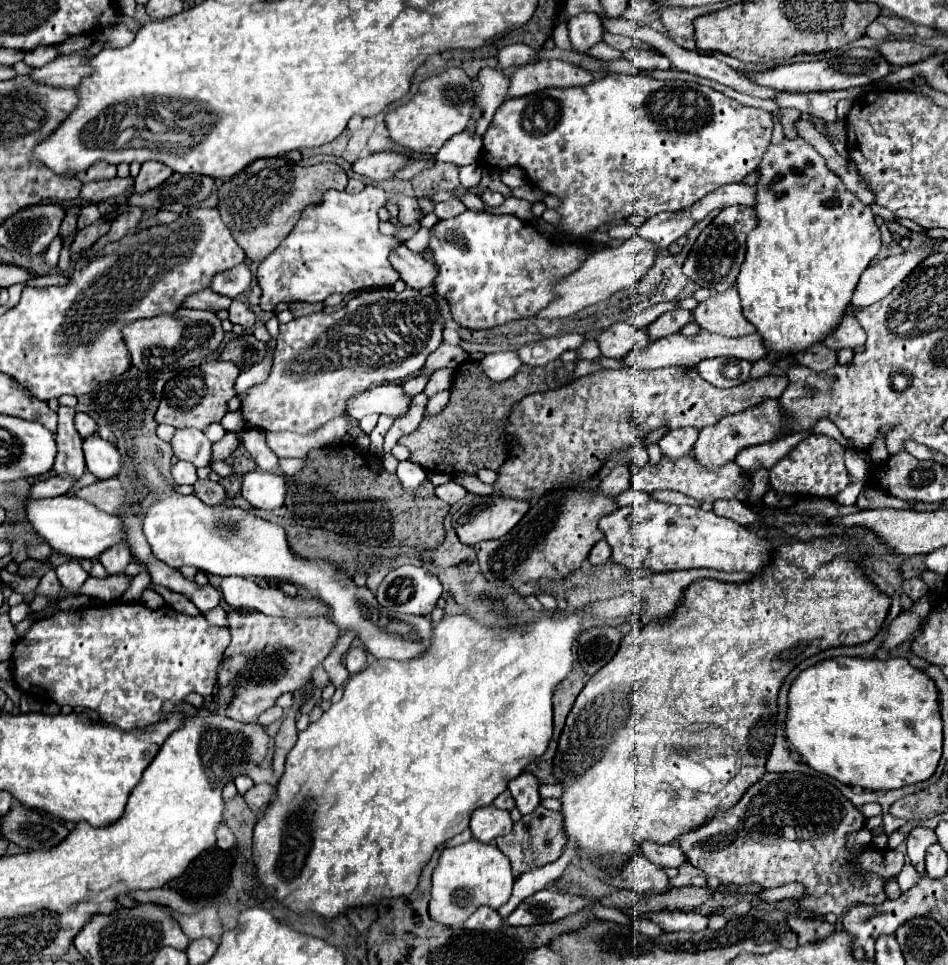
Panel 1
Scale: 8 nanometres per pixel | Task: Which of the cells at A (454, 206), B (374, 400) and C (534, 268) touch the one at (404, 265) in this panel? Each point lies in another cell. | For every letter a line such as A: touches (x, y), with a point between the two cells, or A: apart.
A: apart
B: apart
C: touches (437, 273)

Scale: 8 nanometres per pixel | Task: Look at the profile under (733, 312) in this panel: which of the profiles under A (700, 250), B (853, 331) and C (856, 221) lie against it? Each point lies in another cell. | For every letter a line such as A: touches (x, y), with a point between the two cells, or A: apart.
A: touches (724, 291)
B: apart
C: touches (742, 310)

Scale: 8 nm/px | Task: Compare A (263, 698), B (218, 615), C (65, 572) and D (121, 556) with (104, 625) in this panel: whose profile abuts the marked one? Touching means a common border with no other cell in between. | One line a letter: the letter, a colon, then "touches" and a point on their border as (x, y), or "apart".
A: touches (223, 657)
B: touches (212, 624)
C: apart
D: apart

